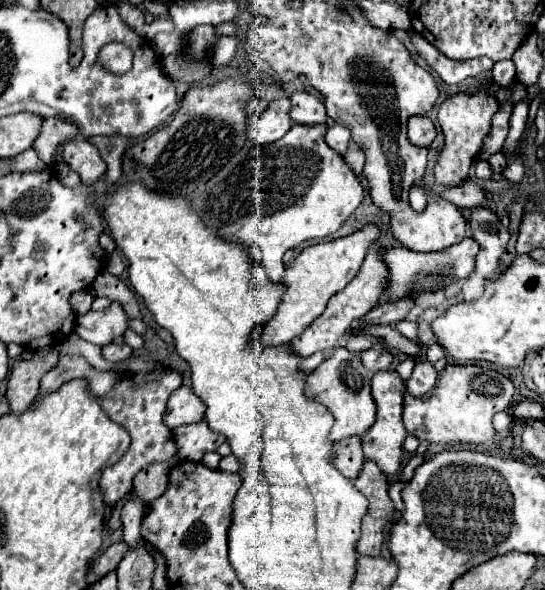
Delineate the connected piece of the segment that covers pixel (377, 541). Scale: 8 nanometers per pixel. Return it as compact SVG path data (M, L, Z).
M366 460L360 476L354 480L354 486L358 486L360 492L364 492L370 500L366 520L362 524L362 536L356 548L362 556L378 556L388 536L388 530L398 518L394 502L388 494L388 478L374 462Z

